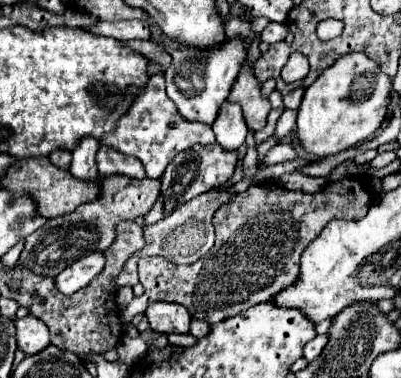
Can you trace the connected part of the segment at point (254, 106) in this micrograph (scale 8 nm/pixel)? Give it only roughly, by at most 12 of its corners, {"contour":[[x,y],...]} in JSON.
{"contour":[[246,67],[228,95],[242,107],[248,129],[266,125],[270,101]]}

